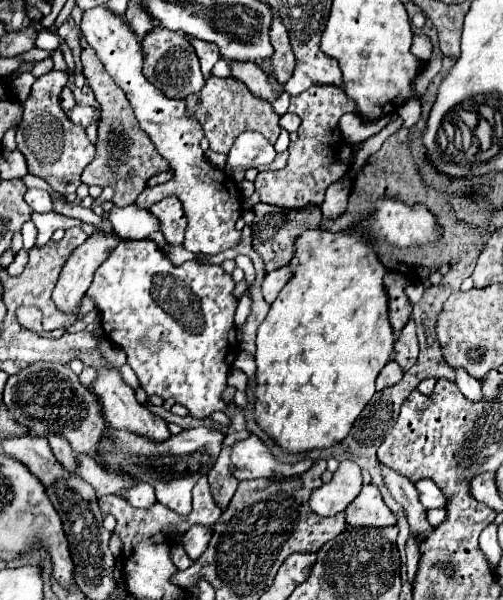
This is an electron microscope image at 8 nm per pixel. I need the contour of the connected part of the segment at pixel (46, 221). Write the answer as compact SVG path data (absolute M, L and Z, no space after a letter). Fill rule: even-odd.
M34 211L31 219L38 231L35 246L43 246L46 244L51 239L53 232L55 232L57 228L67 230L73 226L80 227L82 223L79 219L70 218L54 211L48 213L37 213Z

